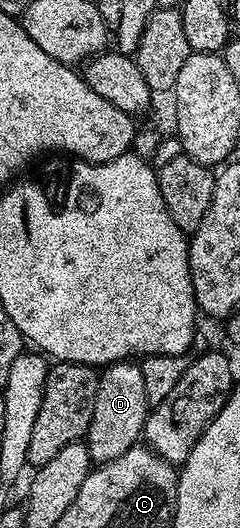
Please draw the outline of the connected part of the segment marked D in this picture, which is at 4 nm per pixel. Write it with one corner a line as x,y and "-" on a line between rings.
129,359
103,366
98,379
98,395
94,395
94,419
90,419
86,438
93,463
105,465
108,461
118,459
118,455
126,455
126,451
130,451
130,447
143,438
149,412
146,386
139,364

